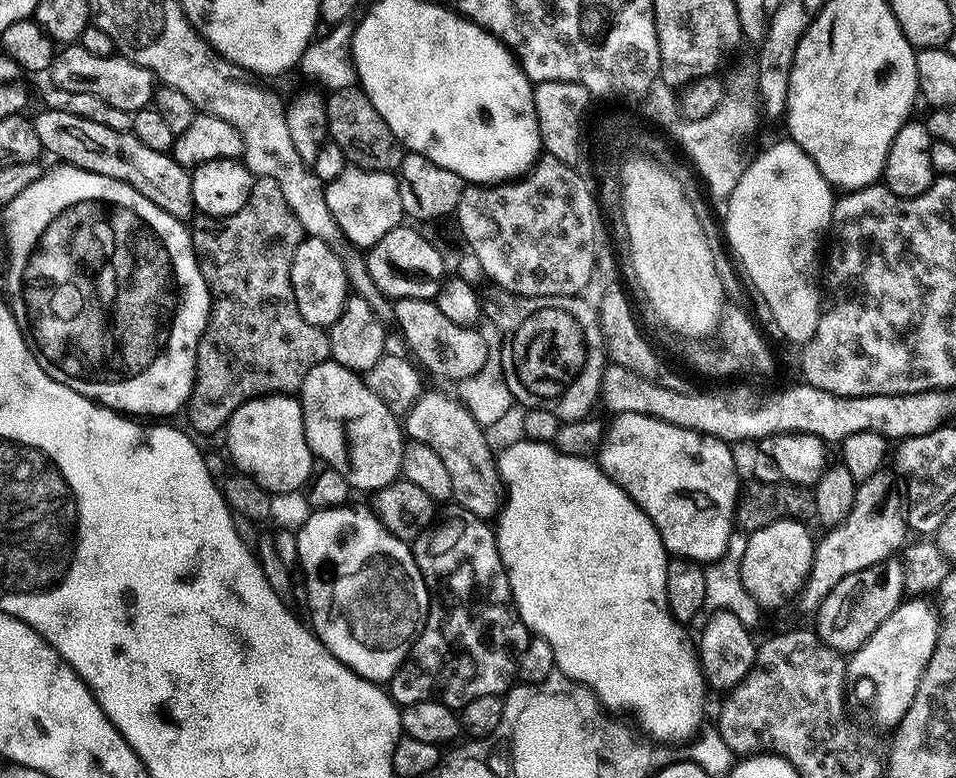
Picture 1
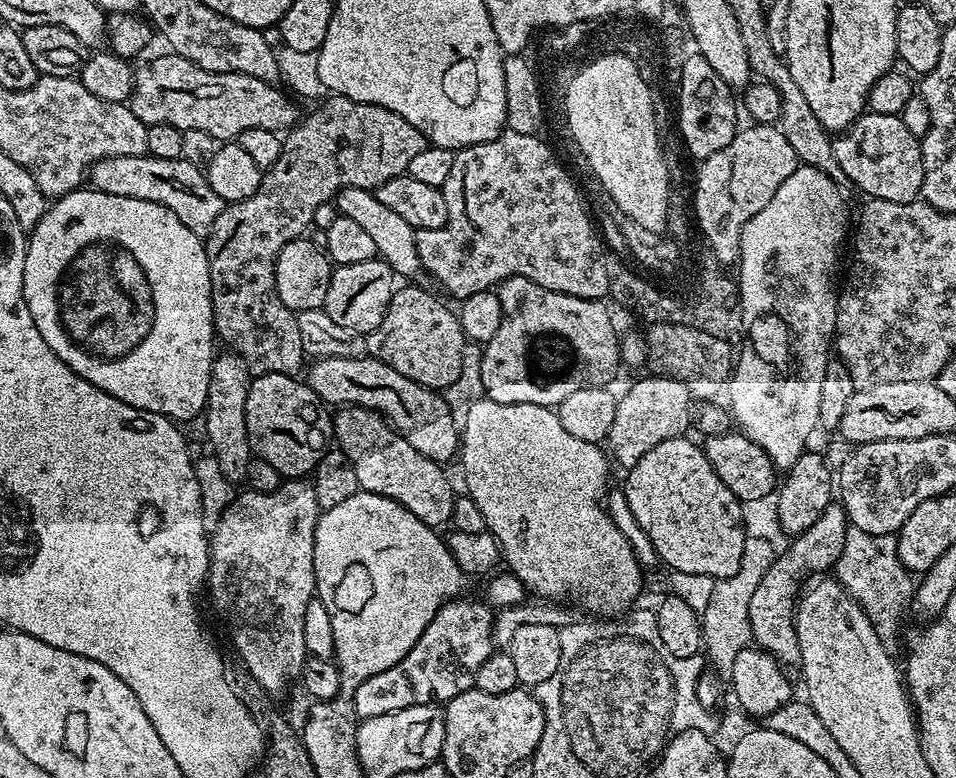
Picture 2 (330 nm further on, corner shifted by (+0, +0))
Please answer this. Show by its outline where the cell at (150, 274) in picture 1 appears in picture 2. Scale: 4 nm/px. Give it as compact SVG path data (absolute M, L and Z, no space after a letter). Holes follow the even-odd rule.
M88 186L67 192L49 207L43 218L30 229L28 236L24 297L30 310L30 318L34 318L38 334L42 334L42 342L46 342L46 346L50 346L50 350L54 350L54 354L58 354L58 358L62 358L62 362L66 362L66 366L77 372L83 380L98 386L98 390L118 398L118 402L126 402L126 406L166 416L173 422L192 420L195 416L197 419L203 413L204 403L208 397L210 370L214 359L212 340L214 344L217 339L216 323L212 321L210 266L204 245L205 241L197 233L182 226L180 219L170 210L166 210L166 206L158 206L158 202L146 202L142 198L122 198L97 192Z

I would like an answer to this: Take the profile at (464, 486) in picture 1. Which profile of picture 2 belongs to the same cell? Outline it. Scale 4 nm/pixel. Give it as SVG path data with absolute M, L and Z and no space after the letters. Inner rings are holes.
M367 354L354 358L316 358L311 361L311 364L307 369L309 372L308 376L306 375L306 383L318 394L318 398L323 400L325 405L369 408L380 413L391 423L399 436L406 438L406 442L410 442L410 446L418 450L418 454L426 454L426 458L431 460L445 462L444 460L450 459L451 456L453 459L459 453L462 432L458 427L458 416L450 410L450 406L439 391L406 378L406 374L398 374L398 370L390 370L390 366L372 359Z

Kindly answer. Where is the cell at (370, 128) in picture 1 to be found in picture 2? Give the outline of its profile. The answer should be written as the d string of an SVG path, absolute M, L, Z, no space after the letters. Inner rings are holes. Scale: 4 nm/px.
M332 94L327 98L321 99L313 108L316 109L314 109L305 120L303 117L303 119L283 137L280 153L278 154L278 162L274 162L274 166L267 169L267 171L261 175L258 190L254 190L254 194L250 194L250 198L229 203L222 210L222 214L218 214L218 218L214 218L211 228L209 228L206 233L204 249L208 255L208 265L210 266L210 282L212 283L212 321L216 323L216 335L219 343L224 343L225 346L228 347L225 349L227 349L229 353L242 357L242 359L244 359L244 365L248 367L249 373L255 374L256 376L265 376L267 372L287 372L289 374L296 374L299 373L299 368L302 367L301 369L303 369L306 364L306 357L302 350L302 338L298 334L296 313L290 311L286 306L282 306L282 298L278 298L278 290L274 282L274 266L276 265L276 259L282 250L282 246L286 246L286 242L290 242L291 240L301 239L301 237L309 231L312 219L314 218L314 210L318 210L318 206L329 203L341 188L378 189L382 187L384 183L390 182L391 179L396 179L399 176L405 175L410 166L410 162L416 155L422 154L424 148L429 147L428 139L420 133L417 128L410 126L410 122L406 122L406 118L402 118L402 114L394 114L394 110L386 110L377 104L363 104L362 102L354 102L345 96Z

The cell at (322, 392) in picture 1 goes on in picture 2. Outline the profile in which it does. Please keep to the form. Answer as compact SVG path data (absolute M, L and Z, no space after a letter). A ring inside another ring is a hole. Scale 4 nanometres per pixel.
M340 406L332 416L332 434L334 444L346 454L354 474L358 474L361 492L382 494L410 510L426 526L439 529L440 524L447 525L452 519L457 493L452 492L452 484L435 460L418 454L406 438L396 433L389 421L380 413L369 408Z

